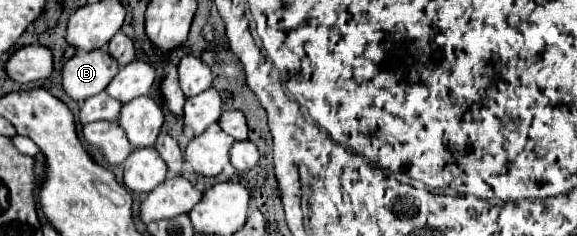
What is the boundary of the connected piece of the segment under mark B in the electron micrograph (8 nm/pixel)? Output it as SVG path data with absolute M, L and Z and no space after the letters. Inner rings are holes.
M106 50L76 52L62 66L62 90L80 104L102 92L116 74L118 64Z

